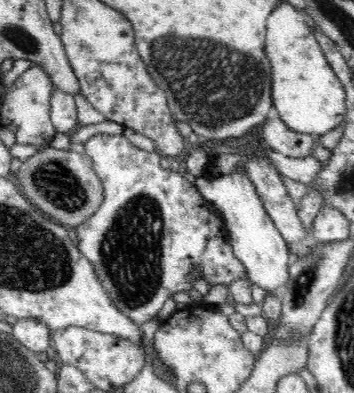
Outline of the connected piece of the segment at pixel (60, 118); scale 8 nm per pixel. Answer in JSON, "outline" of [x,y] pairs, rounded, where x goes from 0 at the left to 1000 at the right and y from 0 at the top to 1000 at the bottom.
{"outline":[[[158,221],[144,232],[144,308],[161,336],[203,341],[220,323],[218,265],[198,237]]]}

